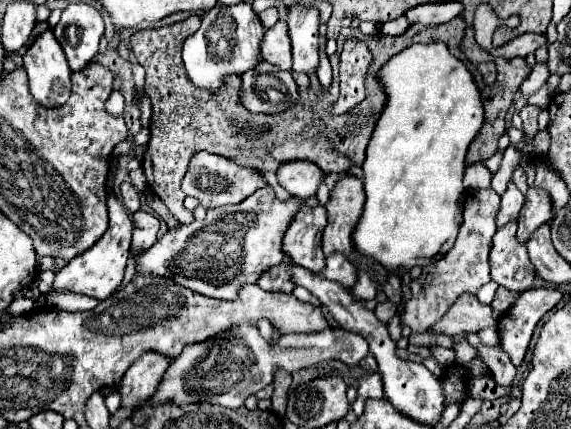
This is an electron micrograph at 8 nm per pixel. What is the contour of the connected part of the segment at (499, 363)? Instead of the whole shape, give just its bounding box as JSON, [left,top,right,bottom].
[469,335,515,387]

